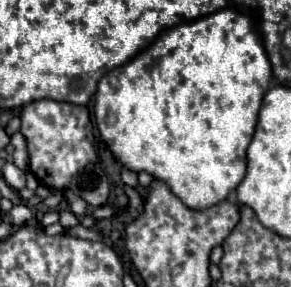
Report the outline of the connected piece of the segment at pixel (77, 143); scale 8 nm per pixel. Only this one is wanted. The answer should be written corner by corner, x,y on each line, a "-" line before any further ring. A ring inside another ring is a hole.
36,100
22,108
20,118
20,132
26,138
30,152
30,172
38,178
40,184
64,188
78,170
96,162
96,150
92,146
94,132
86,106
56,100

